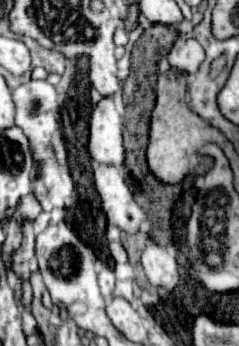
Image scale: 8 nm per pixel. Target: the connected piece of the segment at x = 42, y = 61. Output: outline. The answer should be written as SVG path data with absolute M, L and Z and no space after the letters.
M27 39L27 45L31 49L31 59L33 59L33 67L41 65L45 67L49 73L63 73L65 69L65 57L59 51L51 51L41 47L39 43L35 43L33 39Z

